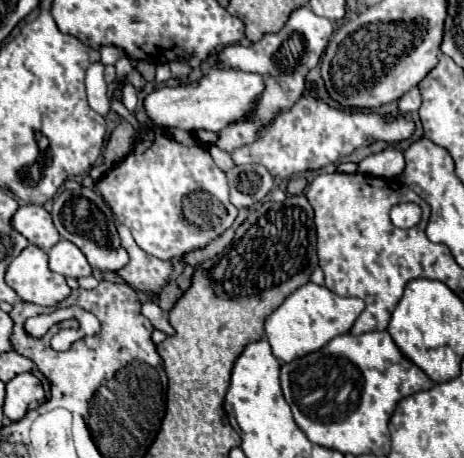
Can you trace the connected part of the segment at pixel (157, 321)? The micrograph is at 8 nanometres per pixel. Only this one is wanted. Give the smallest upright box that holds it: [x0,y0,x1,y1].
[143,300,173,336]

